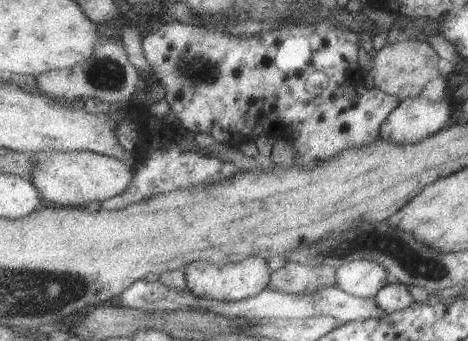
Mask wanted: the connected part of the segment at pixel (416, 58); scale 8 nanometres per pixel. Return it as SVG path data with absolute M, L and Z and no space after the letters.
M400 37L394 43L385 43L373 57L370 74L375 88L386 94L392 94L399 101L418 97L422 88L434 78L440 76L438 55L430 45L420 39Z

